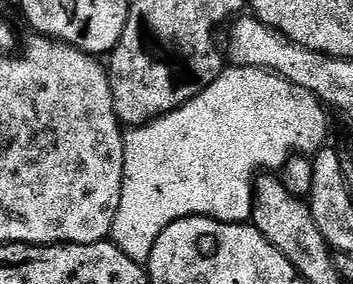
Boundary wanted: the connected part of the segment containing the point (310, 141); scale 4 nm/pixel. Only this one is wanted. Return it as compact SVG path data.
M253 67L224 68L218 79L192 101L186 101L179 109L148 125L132 128L124 136L121 207L117 207L110 240L129 259L146 263L161 231L186 217L212 217L230 225L250 222L256 176L264 171L281 170L290 157L314 155L324 148L328 144L326 112L323 102L309 91L275 73Z

